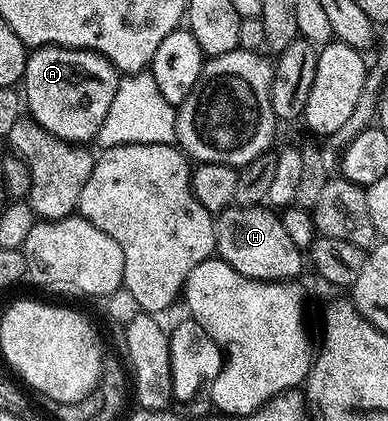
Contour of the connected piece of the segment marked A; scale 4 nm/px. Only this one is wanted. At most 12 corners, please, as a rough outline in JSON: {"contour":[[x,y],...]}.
{"contour":[[42,45],[25,59],[28,116],[89,143],[119,74],[92,49]]}

